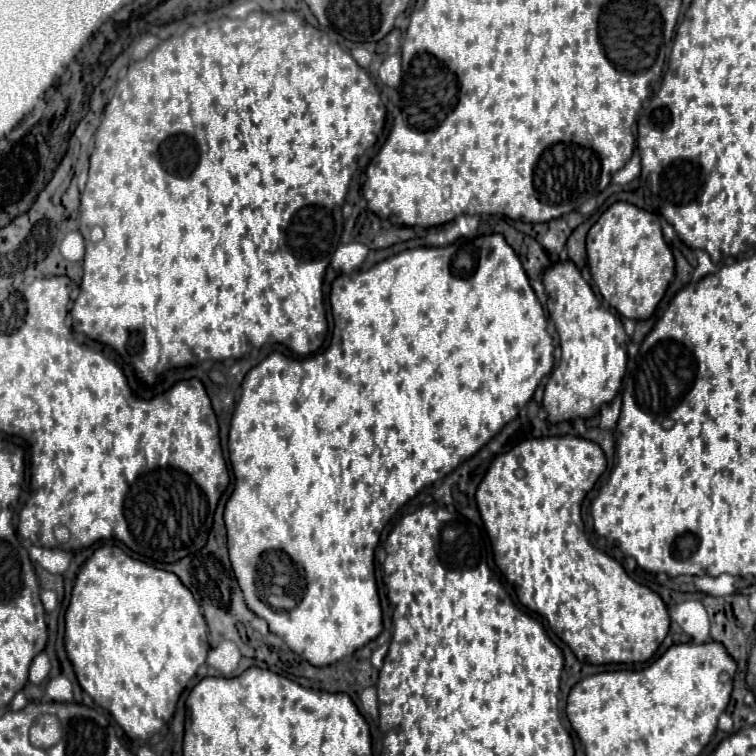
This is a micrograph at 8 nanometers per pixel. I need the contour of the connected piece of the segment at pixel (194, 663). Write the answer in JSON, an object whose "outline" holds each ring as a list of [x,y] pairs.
{"outline":[[[100,545],[80,567],[72,589],[72,599],[66,609],[68,659],[74,665],[80,687],[126,731],[130,739],[150,739],[174,715],[178,697],[198,667],[206,661],[210,649],[206,621],[194,595],[182,581],[164,569],[132,559],[118,545]]]}

